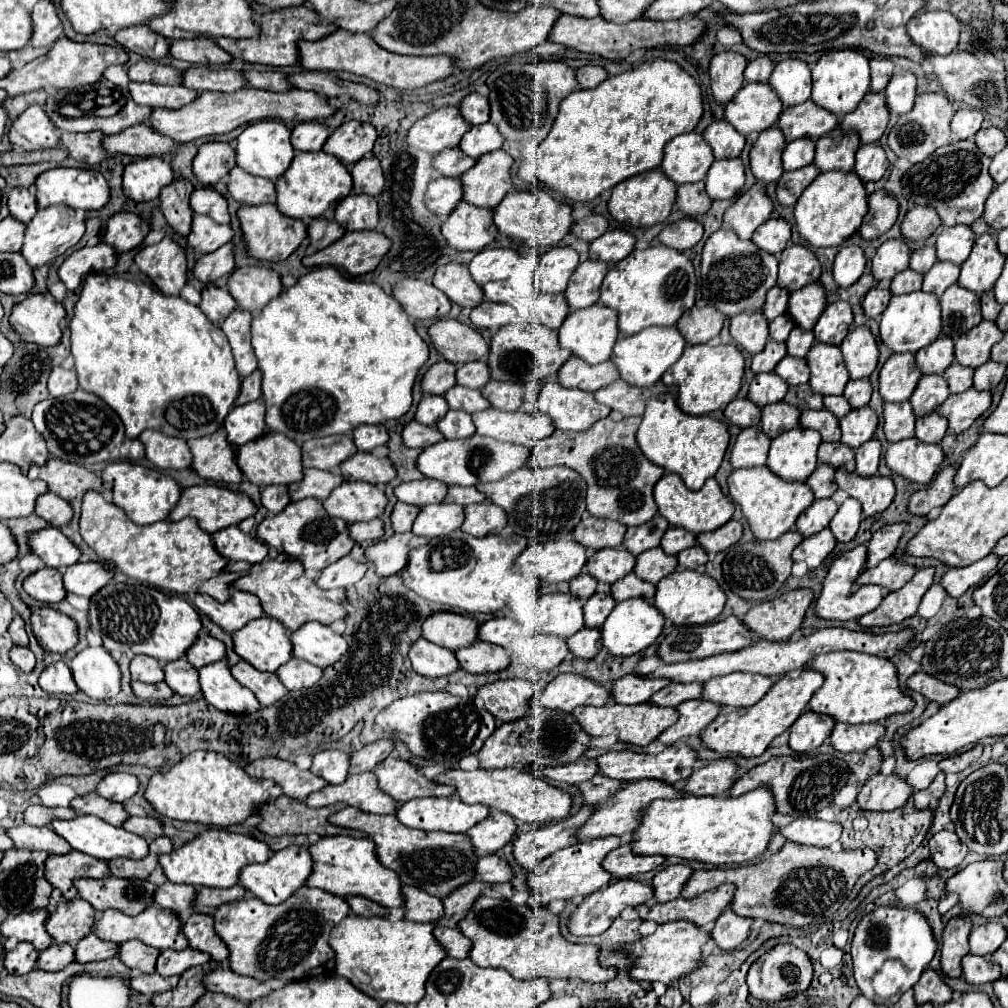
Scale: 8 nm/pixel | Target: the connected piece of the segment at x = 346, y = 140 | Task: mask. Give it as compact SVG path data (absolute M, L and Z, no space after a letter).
M347 121L329 135L329 139L323 145L323 151L335 155L345 165L353 165L373 149L375 139L377 131L371 123Z

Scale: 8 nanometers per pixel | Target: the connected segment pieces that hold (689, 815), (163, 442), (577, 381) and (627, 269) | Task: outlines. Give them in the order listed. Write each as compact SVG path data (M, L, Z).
M767 787L741 797L655 799L643 813L641 827L633 833L633 851L639 855L665 855L695 859L711 865L743 865L761 855L775 831L771 817L777 813L773 793Z
M145 429L139 441L145 445L147 459L159 469L185 469L191 465L191 451L183 439Z
M571 357L557 373L557 381L563 387L607 387L619 379L617 367L611 361L599 365L587 365L585 361Z
M665 245L635 249L625 261L619 261L607 269L603 279L599 301L611 307L619 315L619 333L623 337L635 335L647 327L669 327L675 325L683 311L695 303L697 277L691 261Z

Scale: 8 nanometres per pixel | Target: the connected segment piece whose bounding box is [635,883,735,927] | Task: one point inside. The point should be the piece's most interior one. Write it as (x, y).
(707, 907)

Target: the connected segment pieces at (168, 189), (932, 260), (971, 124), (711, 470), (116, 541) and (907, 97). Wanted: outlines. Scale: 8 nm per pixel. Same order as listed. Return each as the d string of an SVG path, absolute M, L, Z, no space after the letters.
M173 179L173 183L165 185L159 195L159 209L165 215L169 227L187 237L191 231L191 219L193 211L189 207L189 195L193 191L193 185L187 179Z
M925 245L925 247L921 247L921 249L917 249L917 251L911 253L911 263L909 263L909 267L911 267L913 271L919 271L921 275L925 275L935 263L937 263L935 247L933 247L933 245Z
M959 109L951 119L951 133L955 139L973 137L983 123L983 113L977 109Z
M655 395L647 401L643 421L637 429L637 443L653 465L677 473L687 489L697 491L709 477L717 473L729 445L729 431L723 423L707 415L691 417L683 413L673 395Z
M87 491L81 505L79 529L83 541L103 561L111 561L127 577L147 583L159 591L169 591L177 595L208 594L224 603L230 599L230 576L239 574L223 571L227 559L215 551L211 535L201 531L195 523L195 519L187 517L177 523L157 521L151 525L135 525L117 505L107 503L101 493Z
M895 69L889 85L885 87L885 103L891 115L903 115L913 107L915 99L915 75L903 69Z

